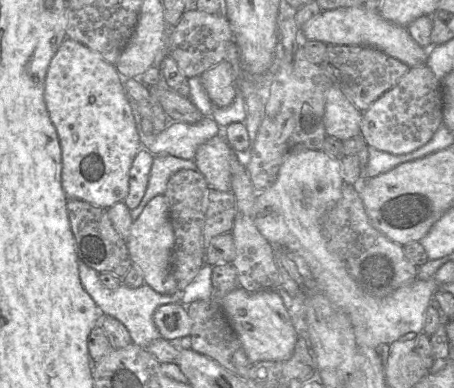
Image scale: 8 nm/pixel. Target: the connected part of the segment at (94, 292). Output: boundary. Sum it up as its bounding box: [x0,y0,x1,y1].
[77,261,182,348]

